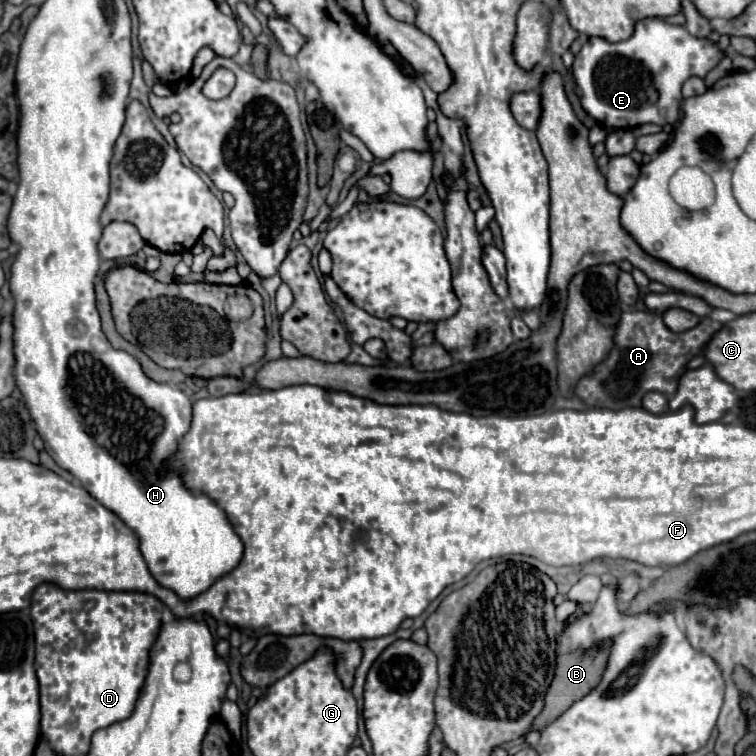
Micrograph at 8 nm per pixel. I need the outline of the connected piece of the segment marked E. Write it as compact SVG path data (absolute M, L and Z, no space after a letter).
M646 19L638 21L634 27L634 33L626 41L608 43L600 37L590 37L590 41L580 49L580 53L574 59L572 65L572 77L576 85L582 91L580 103L582 109L596 119L602 127L618 127L618 129L634 129L644 123L656 123L656 125L674 125L680 119L680 101L682 83L692 77L706 77L710 69L718 65L718 61L724 57L720 53L718 45L710 43L708 39L692 37L684 27L670 25L664 19Z

